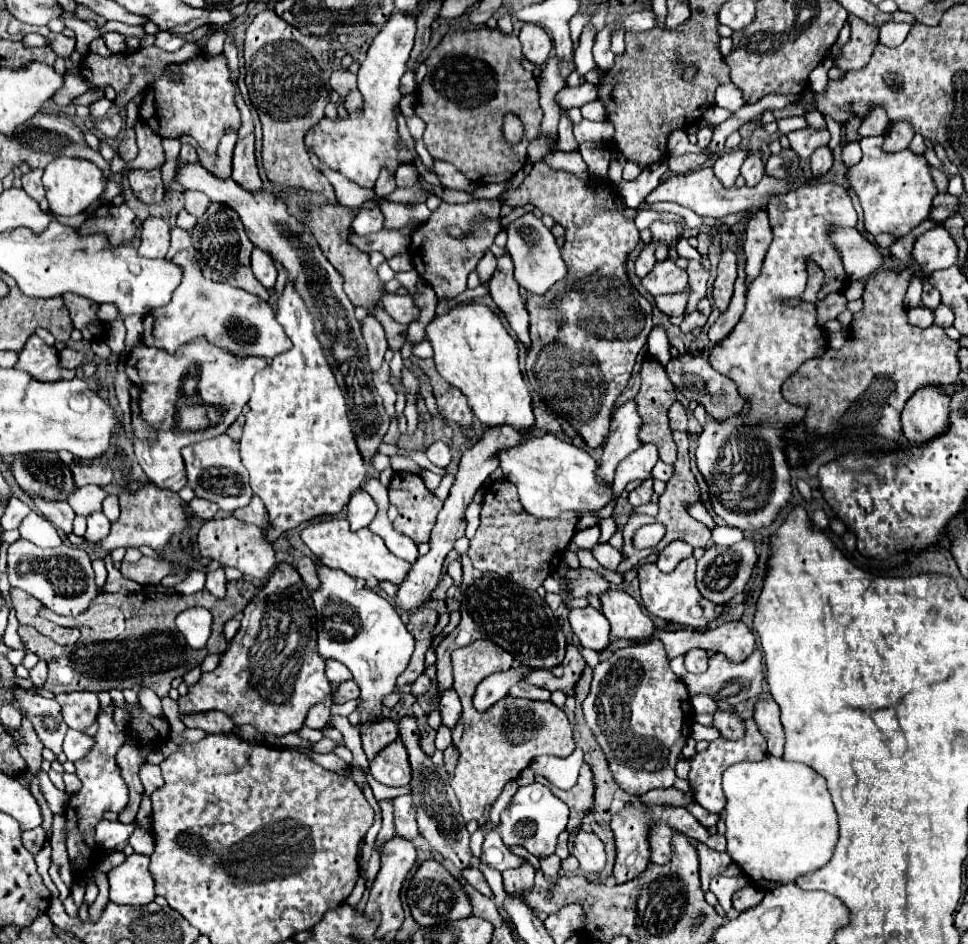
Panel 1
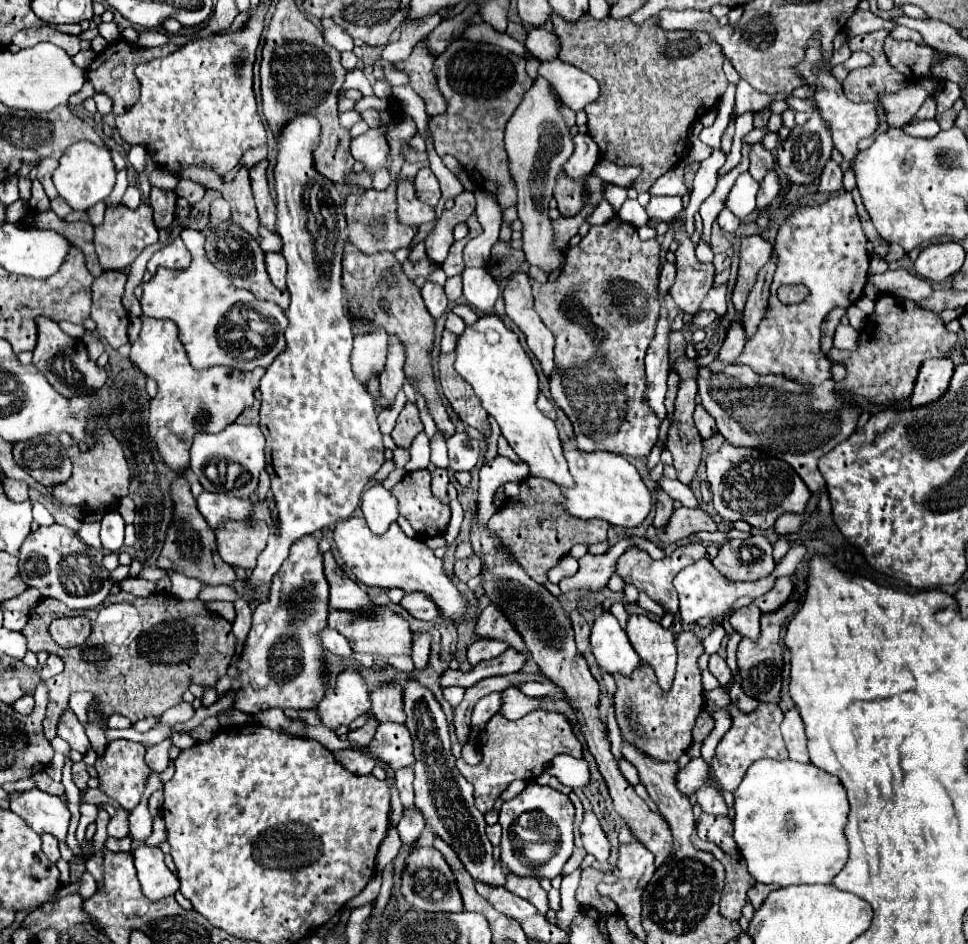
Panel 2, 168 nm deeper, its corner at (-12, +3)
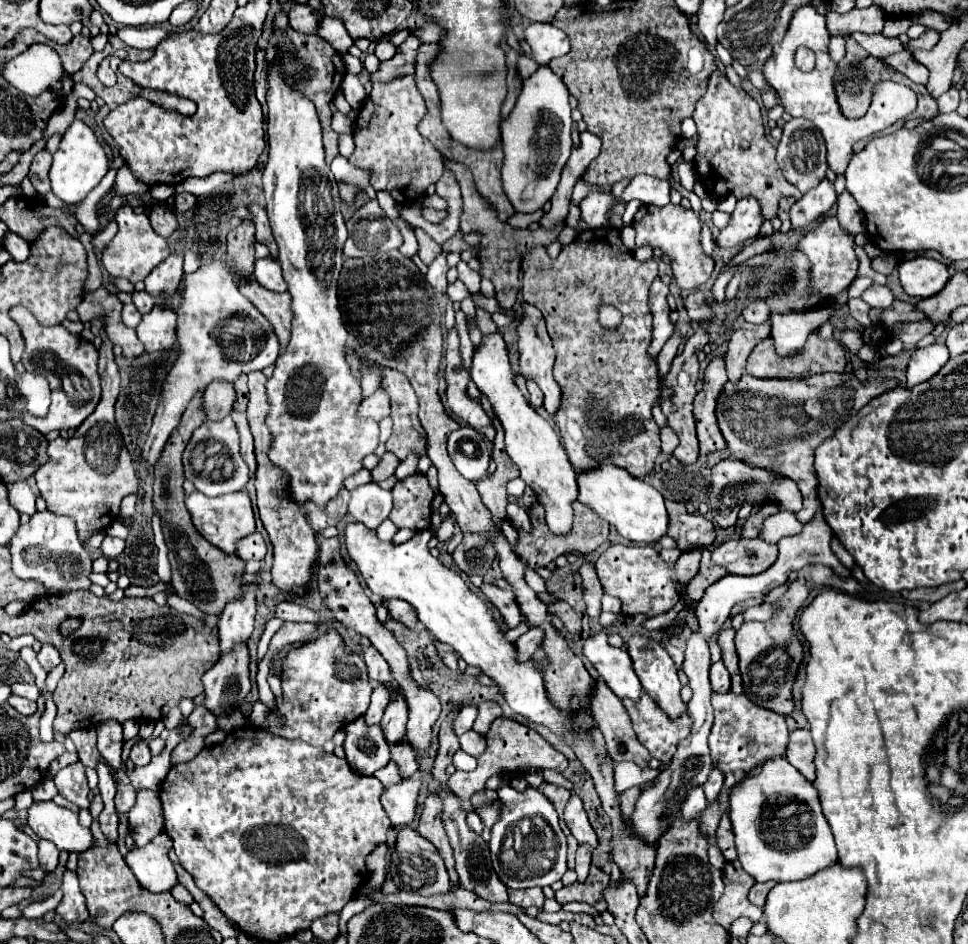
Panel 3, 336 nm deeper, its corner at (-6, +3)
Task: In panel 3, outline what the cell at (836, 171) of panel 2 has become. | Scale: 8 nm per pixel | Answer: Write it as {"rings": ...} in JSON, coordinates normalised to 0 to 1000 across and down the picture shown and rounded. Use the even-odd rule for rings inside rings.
{"rings":[[[851,189],[849,195],[845,195],[845,199],[839,199],[837,203],[833,203],[816,220],[818,244],[829,244],[829,242],[837,239],[841,233],[845,233],[847,229],[855,227],[862,216],[864,216],[862,195],[855,189]]]}

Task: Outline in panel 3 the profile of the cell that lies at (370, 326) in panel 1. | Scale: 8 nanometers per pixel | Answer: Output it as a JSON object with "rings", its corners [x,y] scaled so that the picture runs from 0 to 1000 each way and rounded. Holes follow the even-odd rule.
{"rings":[[[388,413],[384,419],[374,424],[370,432],[372,443],[384,443],[388,447],[397,445],[401,439],[403,439],[403,422],[395,413]]]}

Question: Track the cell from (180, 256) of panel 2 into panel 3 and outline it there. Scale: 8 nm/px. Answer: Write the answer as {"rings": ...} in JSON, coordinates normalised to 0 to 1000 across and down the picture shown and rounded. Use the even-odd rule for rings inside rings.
{"rings":[[[176,269],[149,297],[151,301],[149,307],[157,314],[178,314],[186,301],[186,294],[188,294],[188,271]]]}

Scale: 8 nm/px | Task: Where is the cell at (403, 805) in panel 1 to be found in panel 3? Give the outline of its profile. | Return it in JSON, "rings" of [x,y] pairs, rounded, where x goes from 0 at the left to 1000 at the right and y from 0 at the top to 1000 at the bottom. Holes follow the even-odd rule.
{"rings":[[[419,784],[407,786],[403,794],[405,794],[405,803],[413,814],[413,822],[426,824],[432,818],[432,797]]]}

